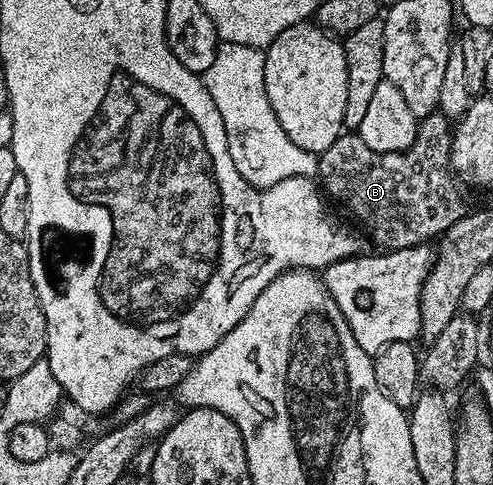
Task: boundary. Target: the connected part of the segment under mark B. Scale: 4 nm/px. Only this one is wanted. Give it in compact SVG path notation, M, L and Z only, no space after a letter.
M440 112L429 114L420 121L417 136L409 148L384 154L373 152L373 148L369 148L369 144L365 144L358 133L344 132L337 140L333 140L333 144L329 144L329 148L325 148L323 154L318 155L317 178L326 197L336 198L360 222L358 225L365 231L366 237L379 245L376 247L389 251L430 243L469 213L469 205L463 199L464 191L449 165L451 134L447 125L449 119L446 115Z

